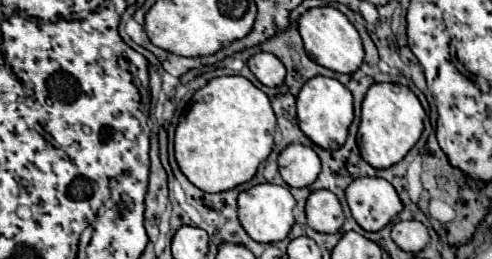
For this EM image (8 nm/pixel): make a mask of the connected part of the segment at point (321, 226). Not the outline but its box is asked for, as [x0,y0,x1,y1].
[306,190,344,232]

